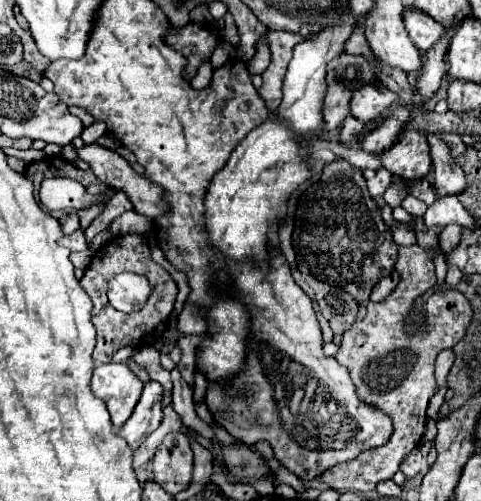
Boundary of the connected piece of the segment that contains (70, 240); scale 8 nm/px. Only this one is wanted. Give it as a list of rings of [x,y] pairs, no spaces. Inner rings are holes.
[[[78,229],[78,231],[72,233],[72,235],[64,235],[64,237],[60,239],[60,243],[62,243],[64,247],[68,247],[70,251],[84,251],[84,249],[88,249],[88,245],[86,245],[86,241],[84,241],[84,231],[82,231],[82,229]]]

